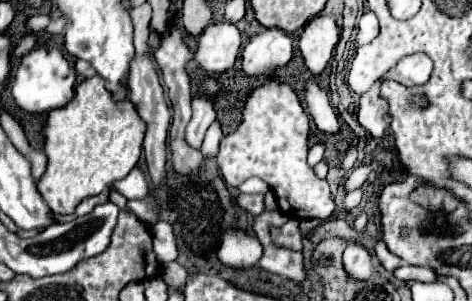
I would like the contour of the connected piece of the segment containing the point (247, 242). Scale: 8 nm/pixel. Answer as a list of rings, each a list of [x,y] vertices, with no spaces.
[[[238,227],[226,229],[222,235],[220,247],[218,247],[218,261],[226,267],[244,271],[258,265],[258,259],[262,255],[262,245],[256,239],[256,235],[246,233]]]

